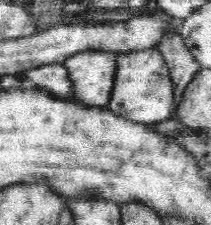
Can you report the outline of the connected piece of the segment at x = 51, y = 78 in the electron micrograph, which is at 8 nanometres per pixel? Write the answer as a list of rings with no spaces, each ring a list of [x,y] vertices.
[[[42,64],[30,69],[22,69],[18,74],[20,74],[18,81],[21,79],[22,84],[40,85],[55,95],[70,96],[72,82],[69,81],[68,72],[63,64]]]

